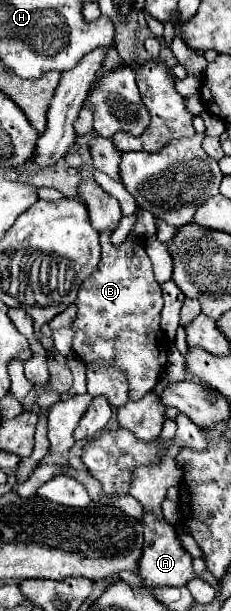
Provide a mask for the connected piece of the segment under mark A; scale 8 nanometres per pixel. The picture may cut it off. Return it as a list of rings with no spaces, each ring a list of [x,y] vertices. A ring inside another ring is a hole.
[[[144,512],[144,552],[138,564],[138,574],[146,586],[186,586],[188,580],[196,578],[192,568],[192,556],[182,548],[178,534],[166,522],[156,518],[152,512]]]

